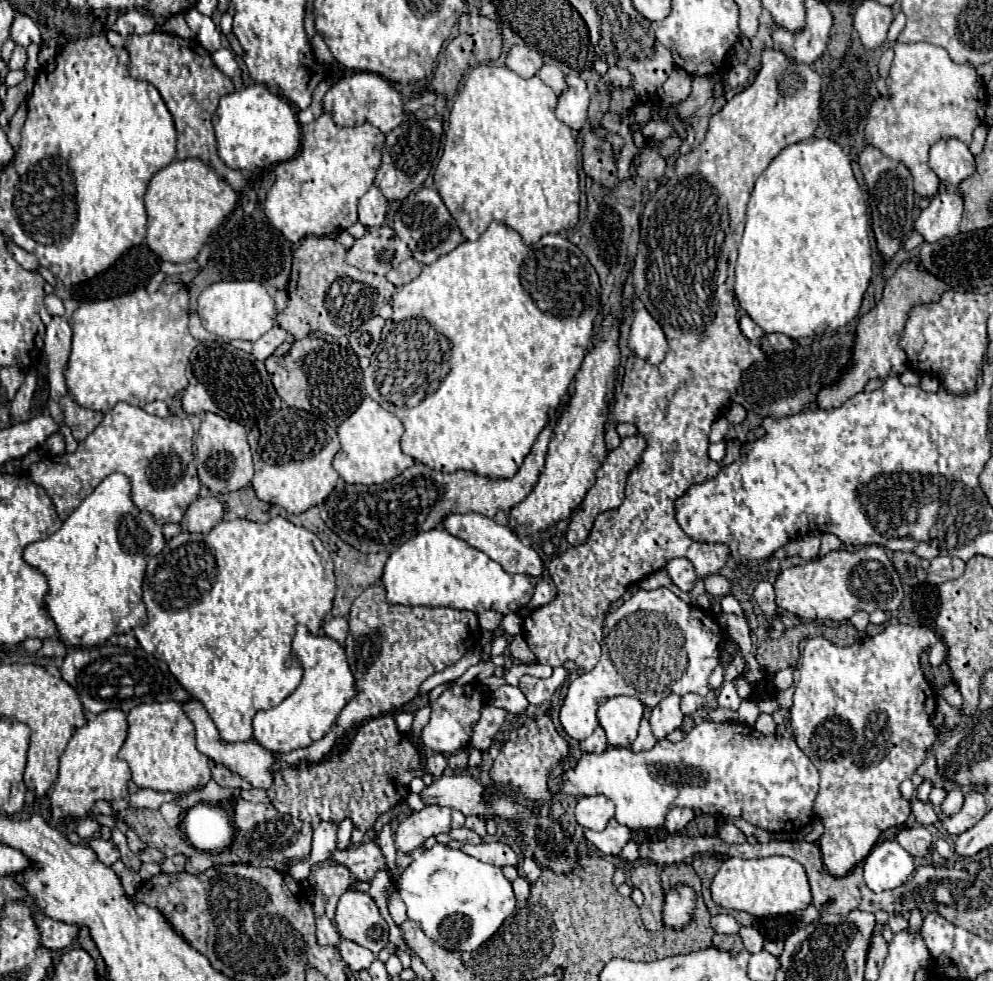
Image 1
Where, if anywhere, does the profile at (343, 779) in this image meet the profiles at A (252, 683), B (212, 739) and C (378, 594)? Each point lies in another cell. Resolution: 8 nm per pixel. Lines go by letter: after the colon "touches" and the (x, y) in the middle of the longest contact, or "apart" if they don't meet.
A: apart
B: touches (273, 778)
C: touches (309, 763)

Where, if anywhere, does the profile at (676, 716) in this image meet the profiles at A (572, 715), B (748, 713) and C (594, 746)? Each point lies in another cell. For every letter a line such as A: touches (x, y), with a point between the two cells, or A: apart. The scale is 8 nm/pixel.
A: touches (663, 699)
B: apart
C: apart

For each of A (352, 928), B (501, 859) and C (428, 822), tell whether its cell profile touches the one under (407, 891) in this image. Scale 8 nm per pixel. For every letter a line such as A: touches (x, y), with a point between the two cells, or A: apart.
A: apart
B: touches (473, 856)
C: touches (415, 847)

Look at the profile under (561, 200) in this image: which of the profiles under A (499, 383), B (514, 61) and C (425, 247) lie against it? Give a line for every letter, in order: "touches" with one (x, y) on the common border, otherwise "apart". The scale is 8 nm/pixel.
A: touches (513, 230)
B: touches (519, 74)
C: touches (449, 212)

